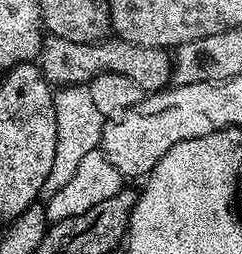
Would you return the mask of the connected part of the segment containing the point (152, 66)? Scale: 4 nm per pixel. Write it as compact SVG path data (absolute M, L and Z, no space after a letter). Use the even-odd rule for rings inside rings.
M52 34L46 35L41 42L41 53L37 55L36 63L50 85L58 89L71 87L73 84L88 85L95 76L110 72L123 78L131 78L142 93L160 92L162 88L170 87L173 80L173 57L164 48L155 46L135 46L135 42L106 38L95 44L71 42L71 38L59 38Z

